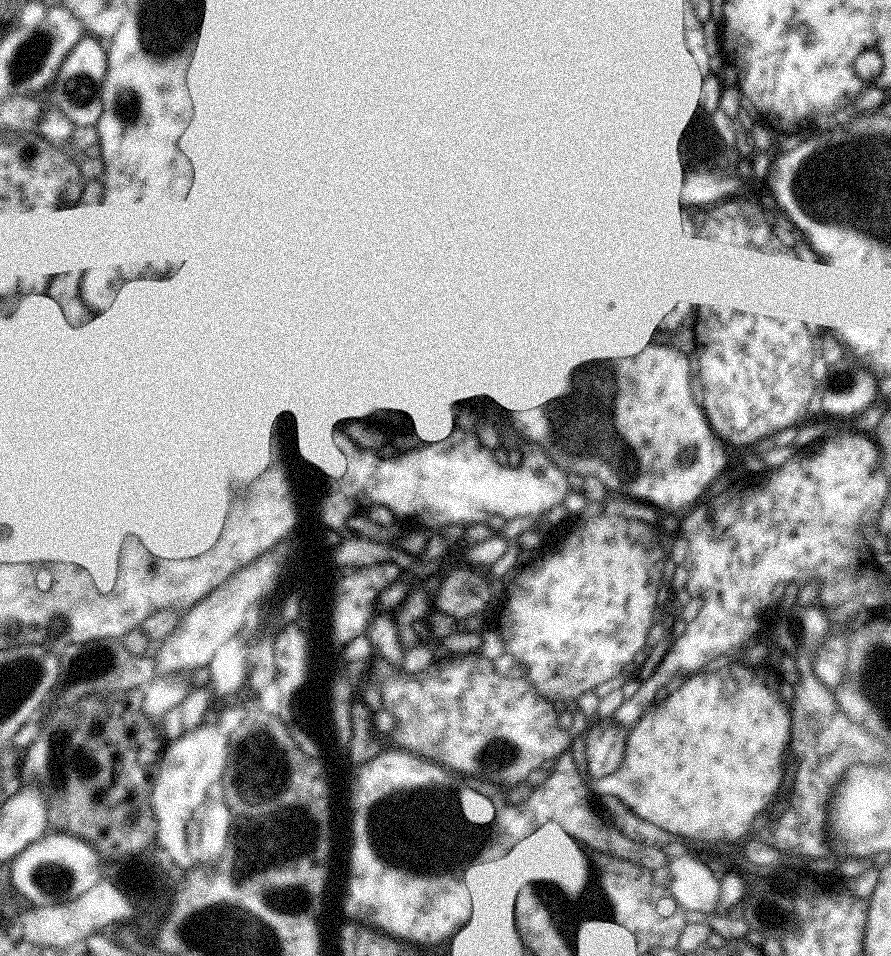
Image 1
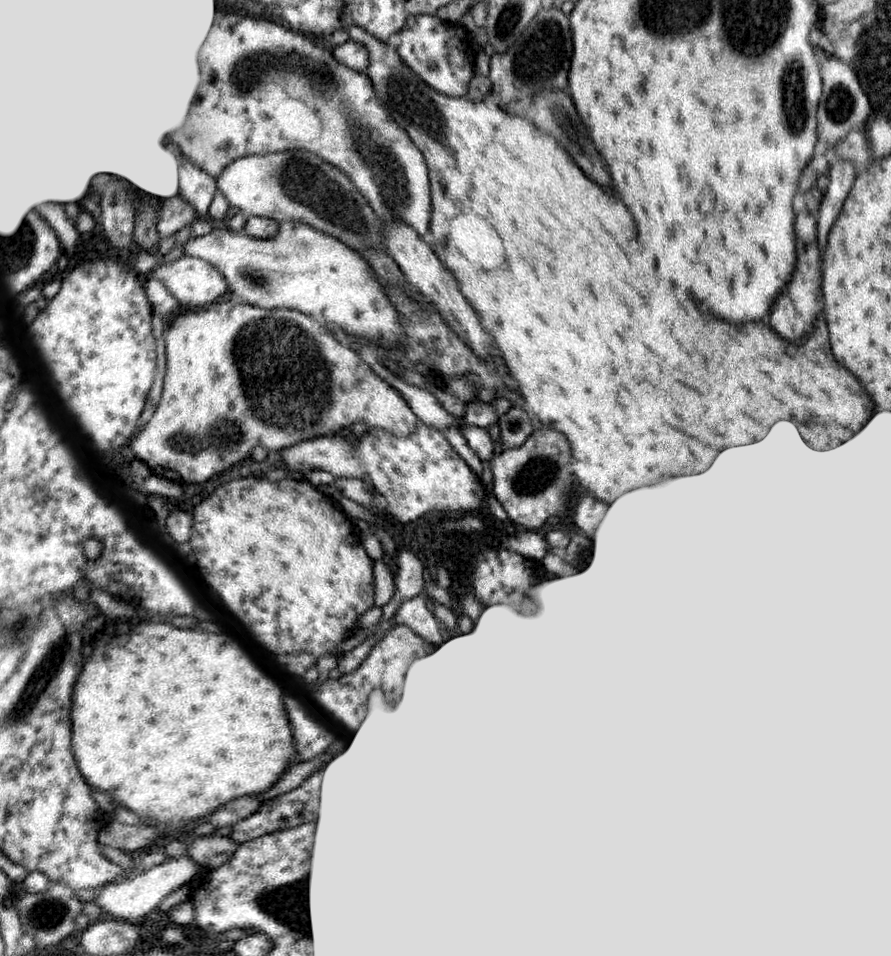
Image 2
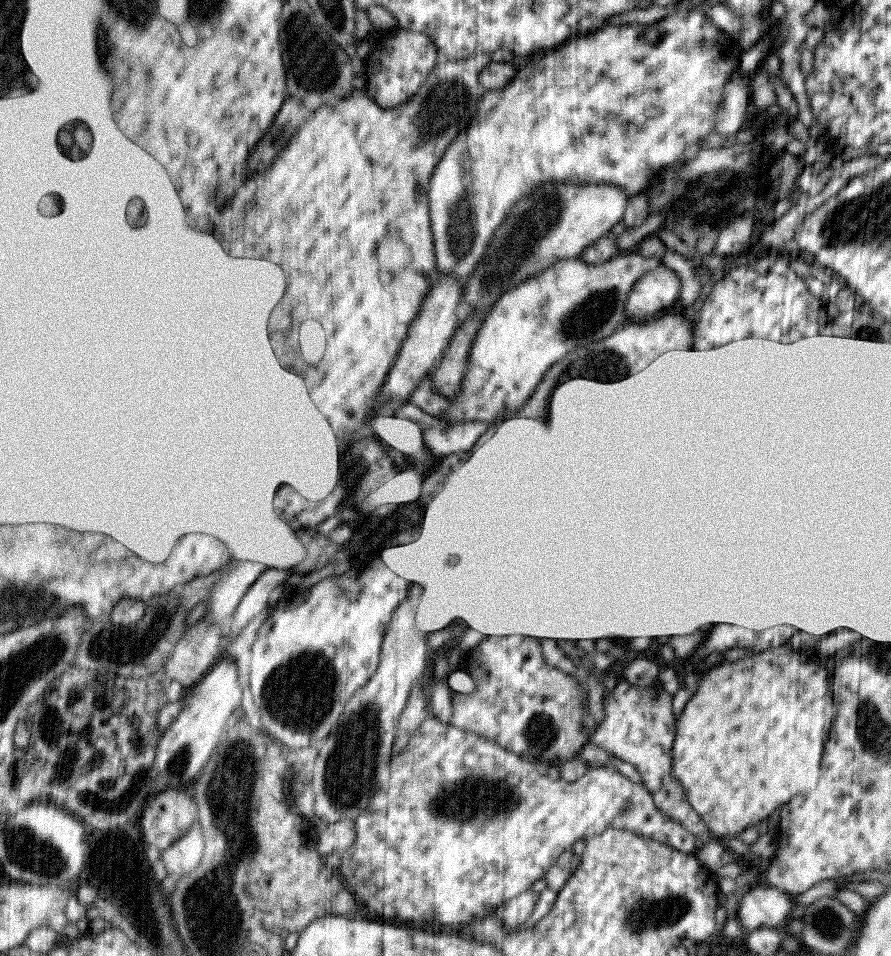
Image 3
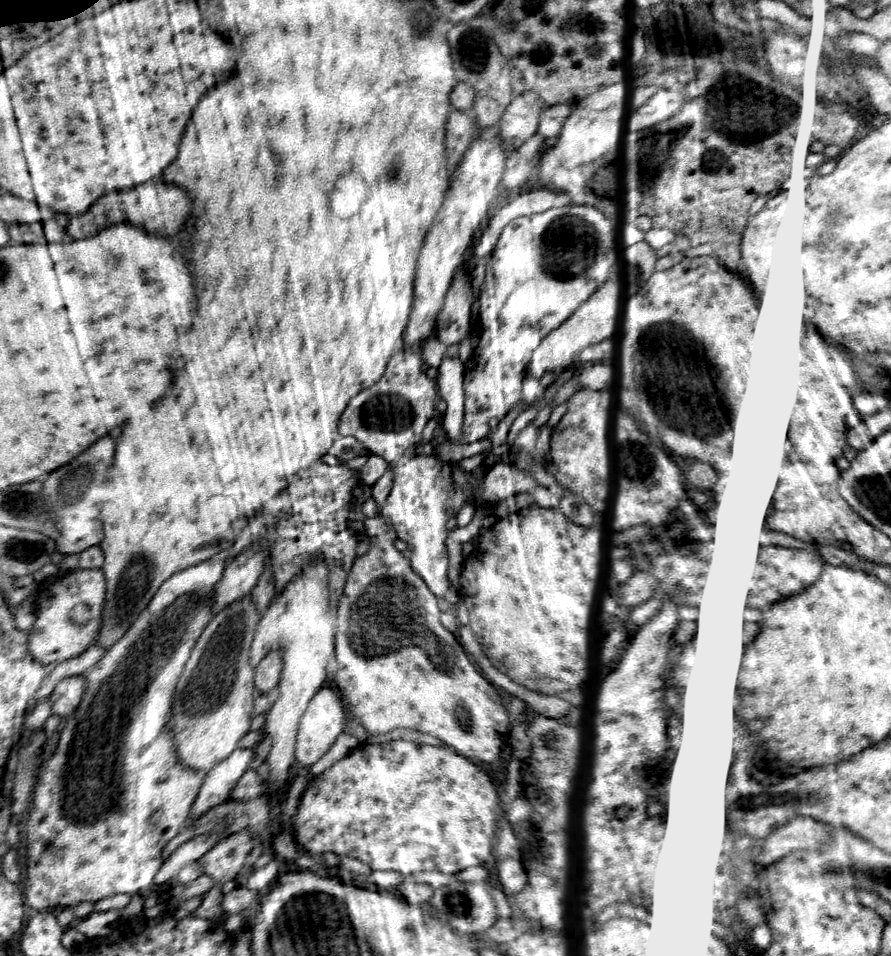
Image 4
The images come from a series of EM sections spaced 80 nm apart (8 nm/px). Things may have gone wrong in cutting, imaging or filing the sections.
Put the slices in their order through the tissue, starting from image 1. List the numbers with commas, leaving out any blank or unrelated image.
1, 4, 2, 3

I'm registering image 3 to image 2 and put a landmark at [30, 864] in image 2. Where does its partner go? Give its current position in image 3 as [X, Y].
[834, 870]

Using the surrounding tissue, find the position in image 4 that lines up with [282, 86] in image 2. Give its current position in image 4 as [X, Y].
[107, 761]

